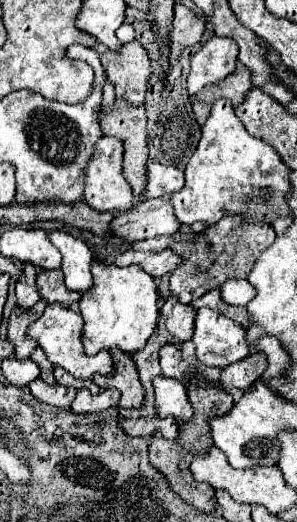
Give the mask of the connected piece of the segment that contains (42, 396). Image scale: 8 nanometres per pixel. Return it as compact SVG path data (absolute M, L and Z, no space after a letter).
M41 378L33 380L33 382L29 384L29 390L31 390L31 394L33 394L37 400L47 402L47 404L57 406L57 408L71 408L71 402L73 402L75 392L77 392L77 390L73 390L73 388L65 388L65 386L59 386L59 384L47 386Z

